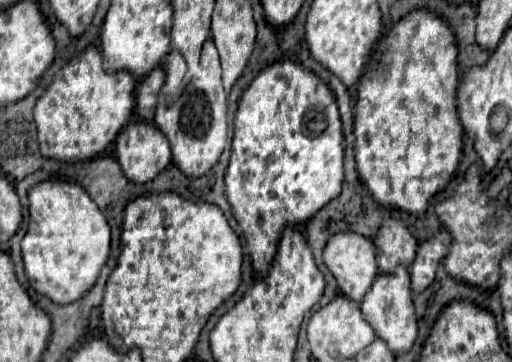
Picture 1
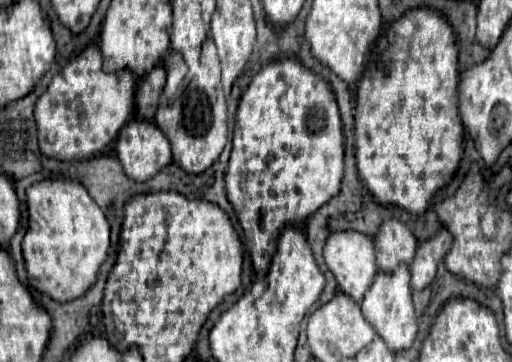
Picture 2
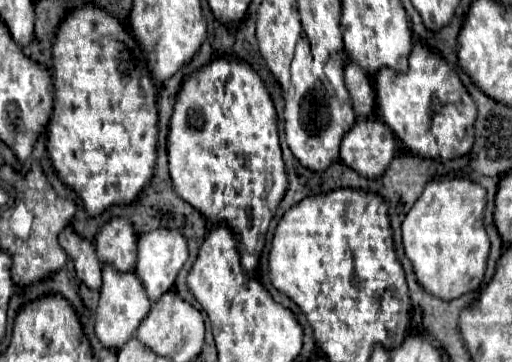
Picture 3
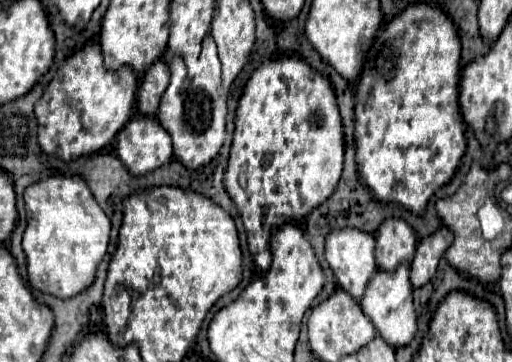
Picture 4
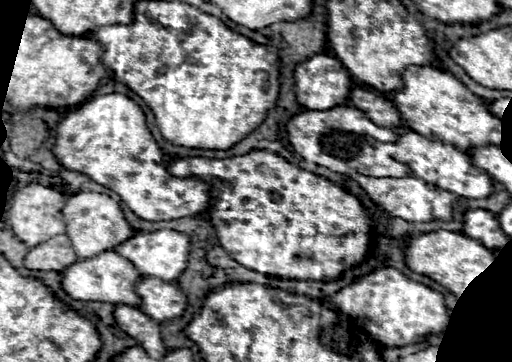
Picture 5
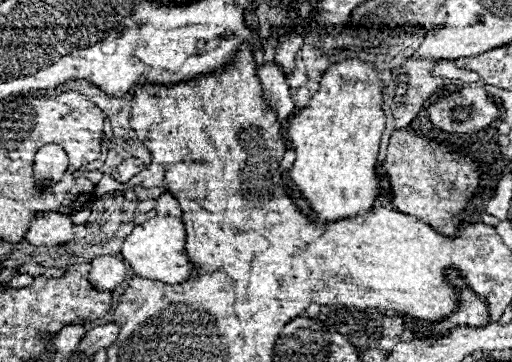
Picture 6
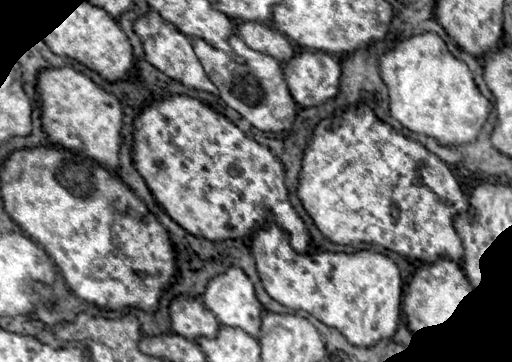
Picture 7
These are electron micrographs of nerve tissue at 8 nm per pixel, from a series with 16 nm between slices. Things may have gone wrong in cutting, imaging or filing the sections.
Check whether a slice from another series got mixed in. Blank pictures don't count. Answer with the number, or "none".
6

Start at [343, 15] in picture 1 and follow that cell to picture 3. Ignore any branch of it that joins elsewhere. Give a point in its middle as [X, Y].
[165, 14]

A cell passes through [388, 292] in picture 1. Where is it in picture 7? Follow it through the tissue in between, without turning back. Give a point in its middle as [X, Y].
[234, 355]

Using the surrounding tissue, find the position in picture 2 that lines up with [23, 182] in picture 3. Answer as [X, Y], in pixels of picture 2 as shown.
[488, 182]

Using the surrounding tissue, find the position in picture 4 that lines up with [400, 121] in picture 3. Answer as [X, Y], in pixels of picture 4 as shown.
[111, 121]

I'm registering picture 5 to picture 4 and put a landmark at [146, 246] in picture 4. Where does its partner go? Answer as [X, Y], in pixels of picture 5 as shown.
[222, 58]

